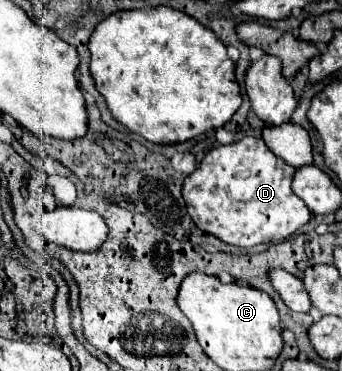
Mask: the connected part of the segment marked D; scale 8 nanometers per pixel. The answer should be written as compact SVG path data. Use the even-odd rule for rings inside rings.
M247 136L239 142L217 146L183 182L183 200L195 226L219 240L251 248L265 242L281 242L305 226L311 212L291 190L295 168L271 154L261 138Z

